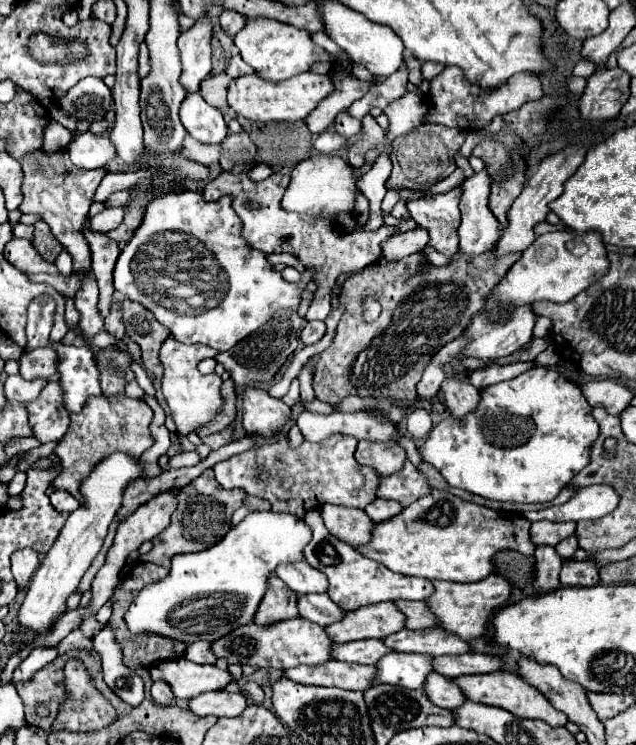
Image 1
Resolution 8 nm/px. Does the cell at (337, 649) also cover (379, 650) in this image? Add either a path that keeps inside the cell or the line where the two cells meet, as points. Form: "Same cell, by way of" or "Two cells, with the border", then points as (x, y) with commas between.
Same cell, by way of (348, 653)

